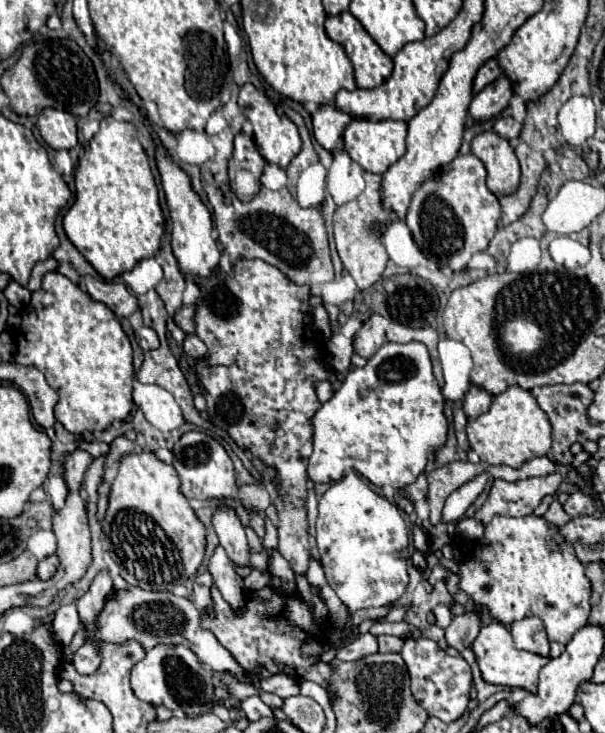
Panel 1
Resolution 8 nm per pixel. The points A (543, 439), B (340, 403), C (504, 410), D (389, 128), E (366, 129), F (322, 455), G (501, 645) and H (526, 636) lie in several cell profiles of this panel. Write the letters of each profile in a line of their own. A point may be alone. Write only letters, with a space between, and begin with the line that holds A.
A C
B F
D E
G
H

